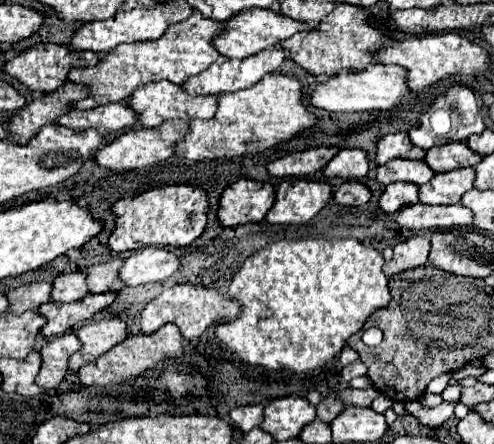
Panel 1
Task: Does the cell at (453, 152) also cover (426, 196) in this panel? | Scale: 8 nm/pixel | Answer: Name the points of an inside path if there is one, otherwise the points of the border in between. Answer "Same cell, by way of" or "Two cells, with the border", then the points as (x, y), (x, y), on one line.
Two cells, with the border (435, 174), (453, 171), (459, 168), (474, 168)

